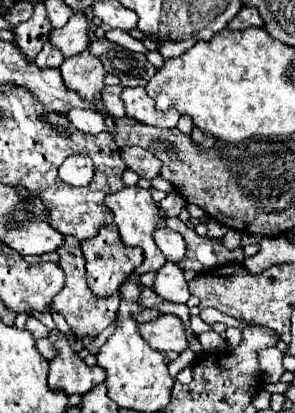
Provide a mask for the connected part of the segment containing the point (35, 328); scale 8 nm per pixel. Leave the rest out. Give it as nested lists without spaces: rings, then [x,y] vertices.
[[[28,317],[28,321],[26,321],[26,329],[28,329],[36,339],[48,337],[48,329],[46,329],[36,317]]]

